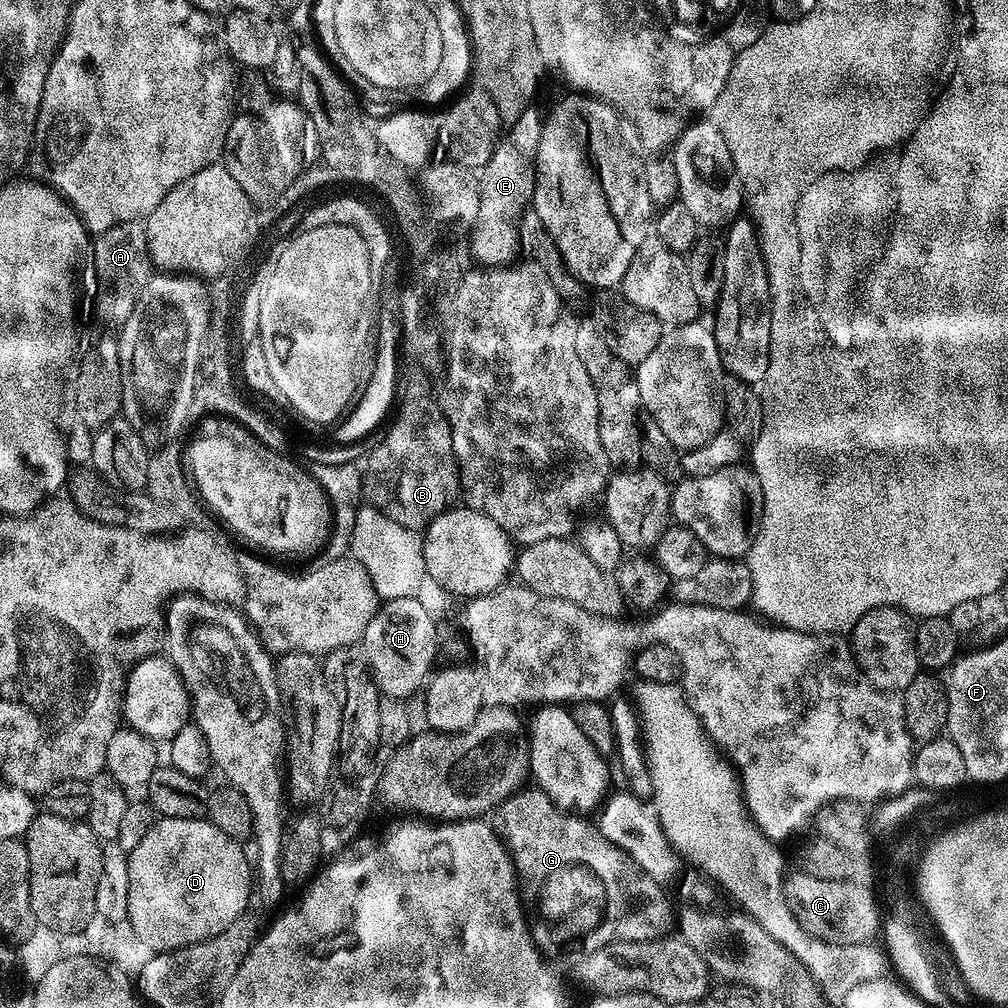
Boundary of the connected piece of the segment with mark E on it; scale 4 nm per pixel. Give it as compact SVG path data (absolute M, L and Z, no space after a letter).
M528 109L518 122L510 126L512 132L497 143L490 154L490 162L479 169L480 201L478 218L471 228L471 259L485 269L502 268L522 252L520 243L520 223L524 213L529 211L532 192L536 188L536 147L542 134L542 116L535 109Z

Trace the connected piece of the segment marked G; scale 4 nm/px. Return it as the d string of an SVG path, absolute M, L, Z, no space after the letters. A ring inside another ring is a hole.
M525 786L520 791L514 793L510 798L506 798L495 809L494 831L502 841L502 844L508 850L511 857L512 867L515 869L515 879L518 881L518 897L524 909L524 915L528 923L528 931L531 933L532 941L540 949L545 957L568 956L571 952L585 952L591 954L600 948L605 948L608 944L613 944L619 940L629 940L630 942L646 942L647 940L659 940L667 937L668 932L674 928L674 912L672 916L672 904L668 901L669 894L658 882L650 878L650 874L644 873L637 866L634 858L627 855L614 842L608 841L601 834L599 827L595 823L587 824L585 817L580 814L565 812L544 793L539 786Z

